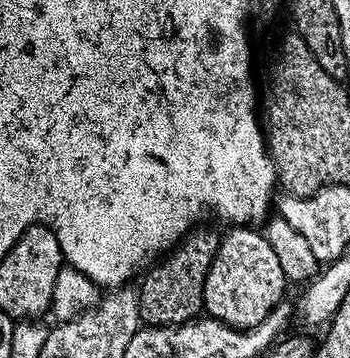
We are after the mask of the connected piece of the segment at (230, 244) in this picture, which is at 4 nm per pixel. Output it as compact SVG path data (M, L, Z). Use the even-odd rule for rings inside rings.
M234 225L227 231L230 232L219 238L214 263L204 281L204 311L209 318L218 319L234 328L248 328L260 324L268 313L272 313L275 306L283 302L282 294L286 291L288 280L279 258L276 257L276 249L272 249L261 230L250 225Z

